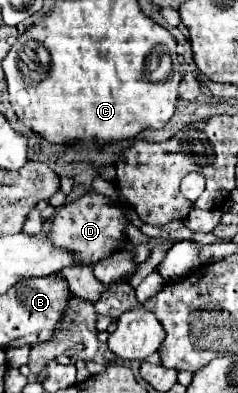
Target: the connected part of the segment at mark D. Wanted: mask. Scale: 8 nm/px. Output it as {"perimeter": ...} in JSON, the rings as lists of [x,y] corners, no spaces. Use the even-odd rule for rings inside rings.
{"perimeter":[[[87,192],[75,202],[63,204],[57,208],[55,218],[53,218],[51,238],[57,246],[75,252],[77,260],[81,260],[83,264],[95,264],[121,248],[119,240],[123,236],[123,228],[127,222],[129,220],[111,198],[97,192]]]}

